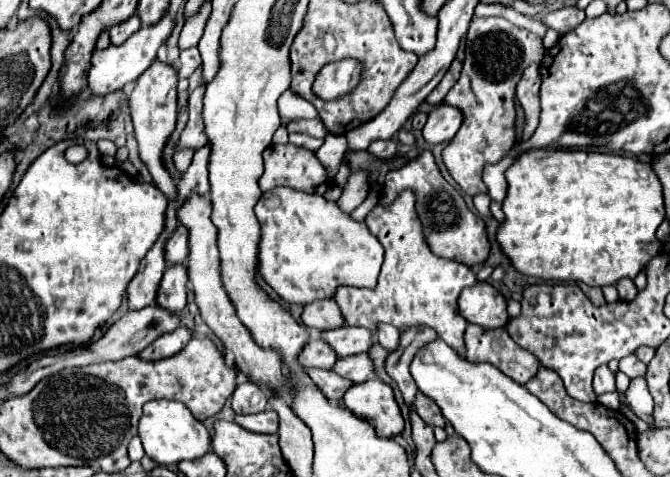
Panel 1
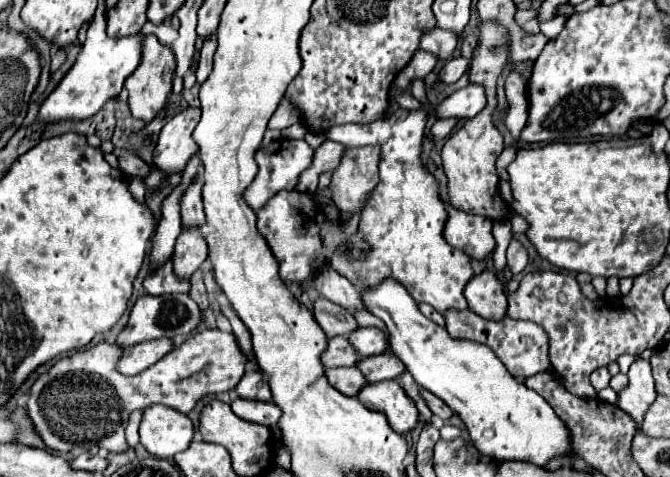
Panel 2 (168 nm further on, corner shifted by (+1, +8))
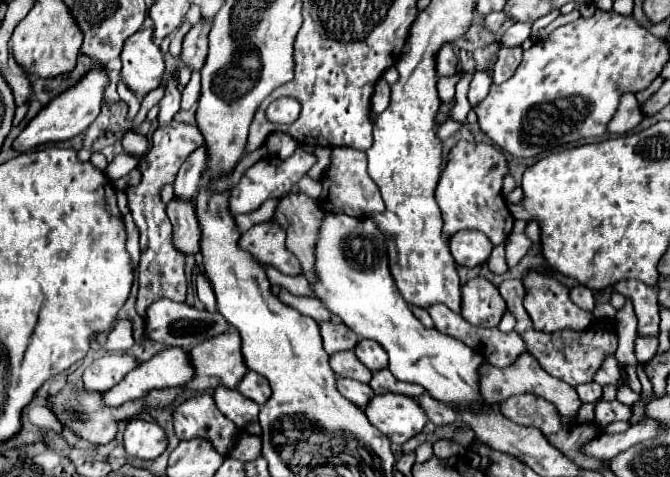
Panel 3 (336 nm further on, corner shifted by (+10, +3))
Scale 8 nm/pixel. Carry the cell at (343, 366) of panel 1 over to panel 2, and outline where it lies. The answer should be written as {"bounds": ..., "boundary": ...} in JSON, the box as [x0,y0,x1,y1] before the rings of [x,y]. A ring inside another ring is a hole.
{"bounds":[359,355,405,383],"boundary":[[[383,355],[383,357],[367,357],[363,359],[363,365],[359,365],[361,373],[367,377],[369,383],[381,383],[387,379],[397,379],[405,371],[405,365],[395,355]]]}

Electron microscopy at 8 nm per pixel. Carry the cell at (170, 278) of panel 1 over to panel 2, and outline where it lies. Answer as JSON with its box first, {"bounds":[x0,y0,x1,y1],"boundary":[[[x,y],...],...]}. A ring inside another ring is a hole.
{"bounds":[175,227,207,277],"boundary":[[[183,227],[175,245],[175,269],[179,269],[183,277],[191,277],[205,259],[207,243],[201,237],[199,227]]]}

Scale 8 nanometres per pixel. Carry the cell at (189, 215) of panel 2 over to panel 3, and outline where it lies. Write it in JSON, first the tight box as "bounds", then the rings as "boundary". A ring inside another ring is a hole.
{"bounds":[174,146,206,202],"boundary":[[[202,146],[202,148],[194,150],[190,154],[190,158],[180,166],[176,182],[174,182],[174,198],[182,198],[188,202],[196,196],[204,166],[206,166],[206,150]]]}

